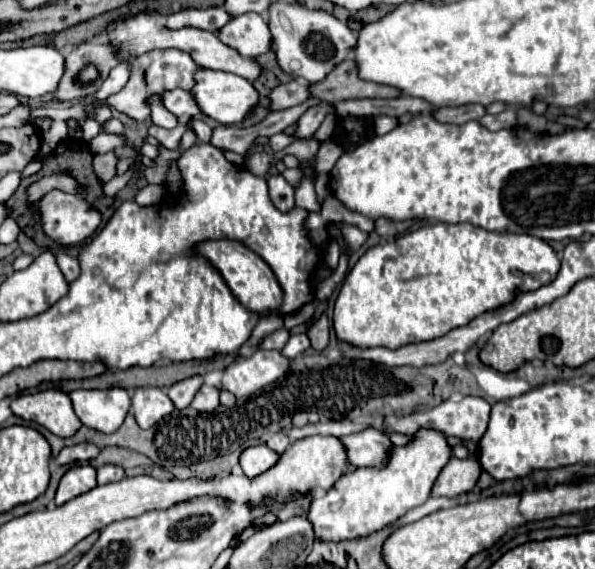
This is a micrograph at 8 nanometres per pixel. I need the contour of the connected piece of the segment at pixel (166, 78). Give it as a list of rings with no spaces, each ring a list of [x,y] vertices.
[[[152,50],[148,54],[142,54],[140,58],[134,60],[132,64],[132,72],[130,72],[130,80],[128,84],[114,96],[110,96],[104,104],[110,108],[116,108],[118,112],[128,114],[134,120],[146,120],[150,118],[150,108],[146,106],[148,96],[152,94],[164,94],[166,90],[174,90],[174,88],[182,88],[182,90],[190,90],[194,86],[194,72],[198,70],[196,62],[182,50]]]

